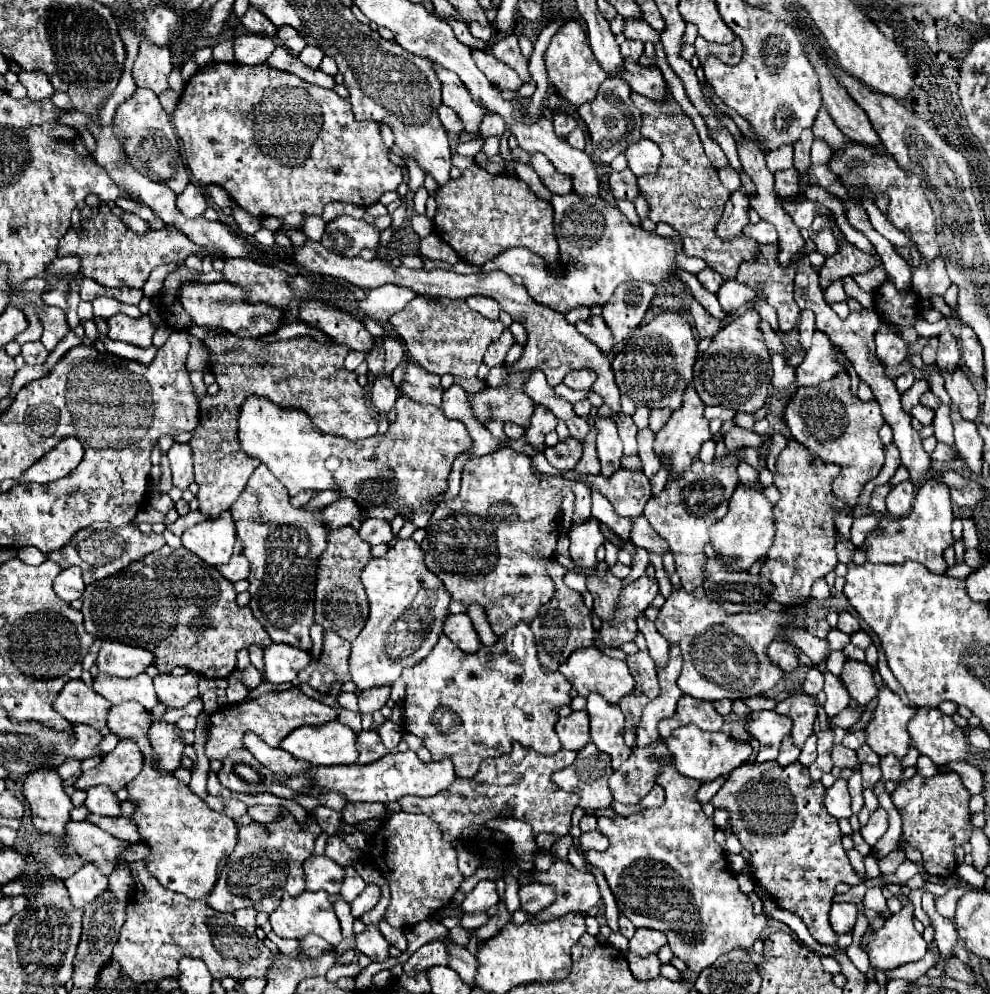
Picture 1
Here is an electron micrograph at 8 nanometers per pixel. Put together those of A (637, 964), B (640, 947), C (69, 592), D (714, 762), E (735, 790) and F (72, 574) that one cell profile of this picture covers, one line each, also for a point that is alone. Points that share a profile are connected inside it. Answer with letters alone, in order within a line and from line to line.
A
B
C F
D
E

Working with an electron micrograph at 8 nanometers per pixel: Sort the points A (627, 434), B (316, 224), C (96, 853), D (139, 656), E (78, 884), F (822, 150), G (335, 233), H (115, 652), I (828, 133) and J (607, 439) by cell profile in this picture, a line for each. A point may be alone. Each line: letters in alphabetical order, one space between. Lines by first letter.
A
B
C
D H
E
F
G
I
J

